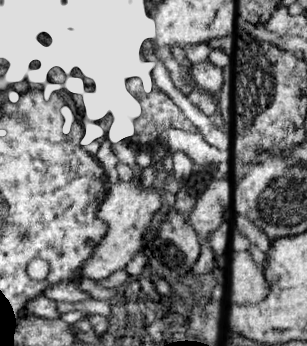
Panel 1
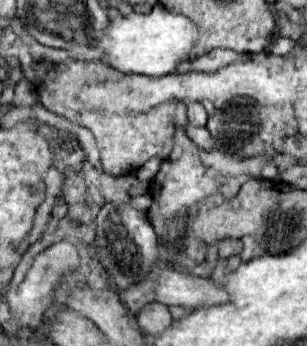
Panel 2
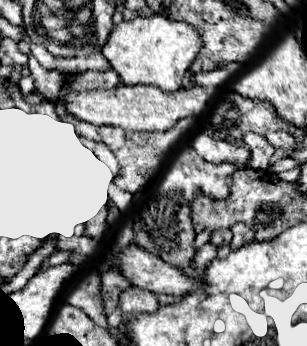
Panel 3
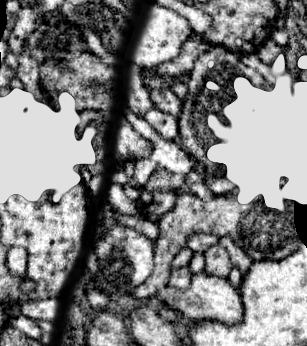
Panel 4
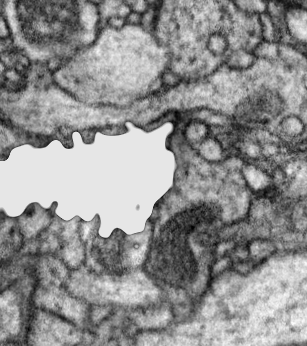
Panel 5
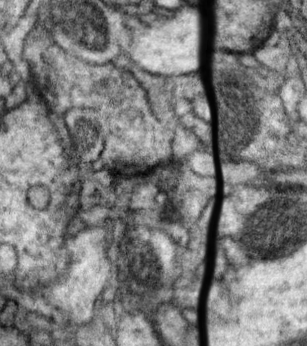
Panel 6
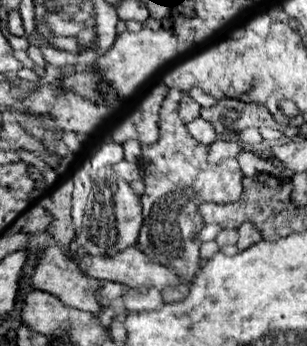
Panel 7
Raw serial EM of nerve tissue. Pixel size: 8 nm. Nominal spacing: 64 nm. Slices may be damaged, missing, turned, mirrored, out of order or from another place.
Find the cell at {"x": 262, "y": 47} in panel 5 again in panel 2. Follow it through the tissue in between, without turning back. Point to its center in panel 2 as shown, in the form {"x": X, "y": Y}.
{"x": 283, "y": 47}

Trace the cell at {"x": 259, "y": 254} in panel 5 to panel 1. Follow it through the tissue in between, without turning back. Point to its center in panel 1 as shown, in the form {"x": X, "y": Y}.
{"x": 255, "y": 235}

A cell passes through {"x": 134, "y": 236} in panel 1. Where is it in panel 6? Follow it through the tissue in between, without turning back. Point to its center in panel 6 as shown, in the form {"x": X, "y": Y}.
{"x": 76, "y": 292}

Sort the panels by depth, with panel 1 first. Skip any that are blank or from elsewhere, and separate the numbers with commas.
1, 4, 6, 2, 3, 7, 5

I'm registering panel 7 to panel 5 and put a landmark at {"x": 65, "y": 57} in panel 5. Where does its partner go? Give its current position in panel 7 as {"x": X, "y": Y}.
{"x": 82, "y": 60}

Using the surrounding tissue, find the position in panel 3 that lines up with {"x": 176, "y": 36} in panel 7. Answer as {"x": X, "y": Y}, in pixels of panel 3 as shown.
{"x": 167, "y": 24}

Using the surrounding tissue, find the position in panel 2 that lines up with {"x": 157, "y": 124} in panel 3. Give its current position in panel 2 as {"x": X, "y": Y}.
{"x": 140, "y": 108}

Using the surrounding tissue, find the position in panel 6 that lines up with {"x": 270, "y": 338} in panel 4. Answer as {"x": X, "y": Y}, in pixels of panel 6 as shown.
{"x": 262, "y": 338}

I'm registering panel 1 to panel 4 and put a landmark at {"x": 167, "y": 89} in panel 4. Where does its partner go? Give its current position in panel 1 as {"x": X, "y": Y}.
{"x": 211, "y": 67}

